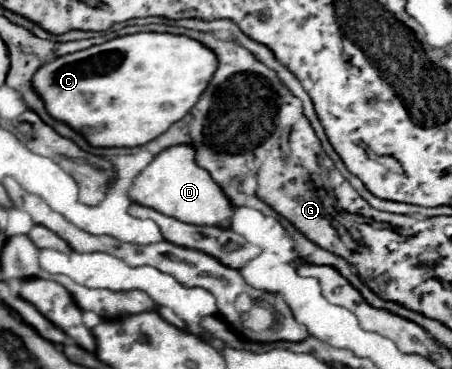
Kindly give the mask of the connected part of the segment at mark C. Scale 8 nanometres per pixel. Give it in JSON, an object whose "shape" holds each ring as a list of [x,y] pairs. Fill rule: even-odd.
{"shape":[[[135,33],[135,35],[115,37],[115,39],[111,39],[111,41],[103,43],[103,45],[93,45],[93,47],[85,49],[85,51],[69,53],[69,55],[57,57],[55,61],[49,61],[47,65],[41,65],[37,69],[37,73],[35,73],[35,77],[31,79],[31,87],[43,99],[47,113],[55,121],[61,121],[61,123],[69,125],[71,129],[75,129],[77,133],[81,133],[91,147],[141,147],[141,145],[147,145],[149,141],[157,139],[159,135],[163,135],[173,123],[177,123],[181,117],[185,117],[189,113],[189,109],[195,105],[195,101],[203,93],[203,89],[209,85],[215,69],[217,69],[215,53],[211,53],[207,47],[203,47],[201,43],[197,43],[197,41],[189,39],[189,37],[169,35],[169,33]]]}

